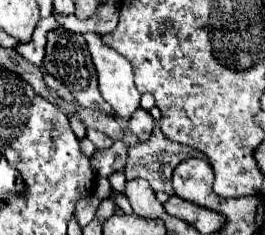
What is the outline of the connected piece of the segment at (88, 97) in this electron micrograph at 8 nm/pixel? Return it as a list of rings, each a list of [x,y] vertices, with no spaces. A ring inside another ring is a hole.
[[[63,26],[51,30],[47,34],[47,50],[45,50],[45,60],[43,60],[43,66],[49,74],[53,74],[57,80],[61,80],[69,92],[75,96],[75,100],[81,104],[81,106],[87,106],[87,108],[93,108],[93,110],[101,110],[101,112],[107,112],[107,114],[113,114],[111,106],[103,100],[103,96],[99,94],[99,88],[97,88],[97,74],[95,74],[95,68],[93,68],[93,62],[91,62],[91,56],[89,56],[89,50],[87,50],[87,42],[81,34],[75,34],[75,32],[69,32],[65,30]]]

